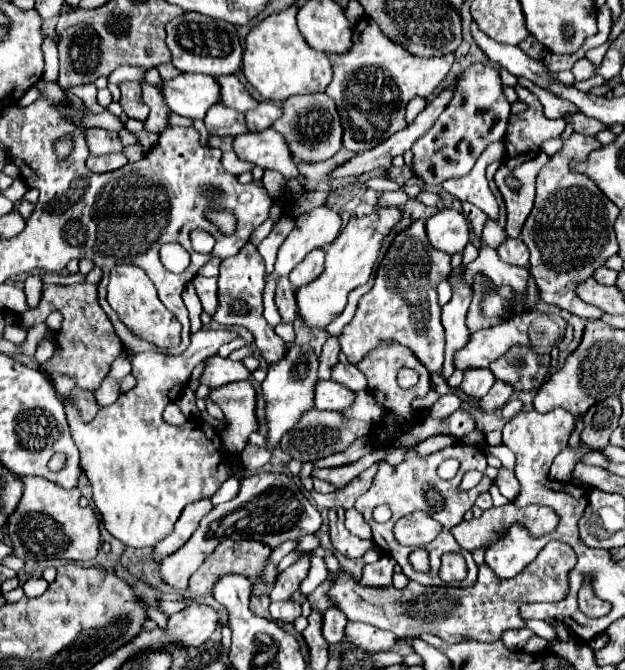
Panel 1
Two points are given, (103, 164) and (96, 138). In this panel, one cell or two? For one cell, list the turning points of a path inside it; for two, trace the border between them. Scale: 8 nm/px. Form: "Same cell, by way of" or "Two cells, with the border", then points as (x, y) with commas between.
Two cells, with the border (90, 155), (99, 157), (104, 155), (113, 155), (116, 153), (124, 153)

